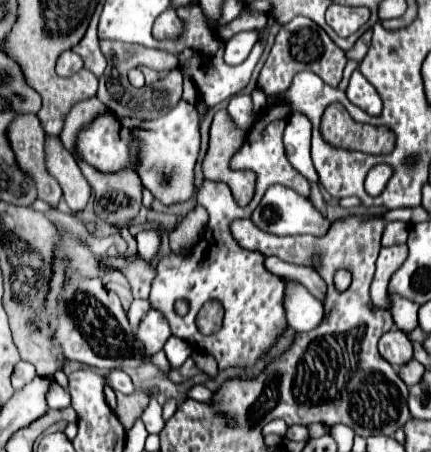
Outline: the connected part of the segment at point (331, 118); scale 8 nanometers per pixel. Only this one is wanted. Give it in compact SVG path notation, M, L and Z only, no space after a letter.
M329 105L325 109L323 139L335 147L369 155L385 155L395 149L395 133L391 129L355 123L343 105Z

